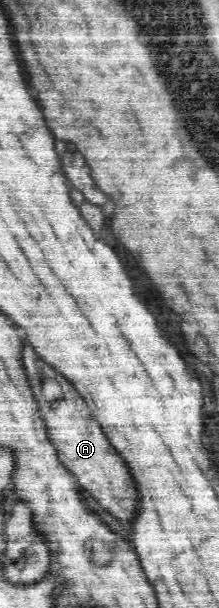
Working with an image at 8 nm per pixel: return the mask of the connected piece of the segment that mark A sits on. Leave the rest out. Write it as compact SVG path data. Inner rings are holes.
M30 344L24 346L21 366L24 367L27 381L45 422L49 441L59 461L77 478L78 486L96 499L98 505L105 508L112 517L132 527L131 522L136 517L134 514L138 514L140 502L133 476L122 454L111 445L100 423L92 418L87 402L80 398L80 394L76 394L72 384L62 374L56 374L56 370L52 370L52 366L48 366L34 352Z

